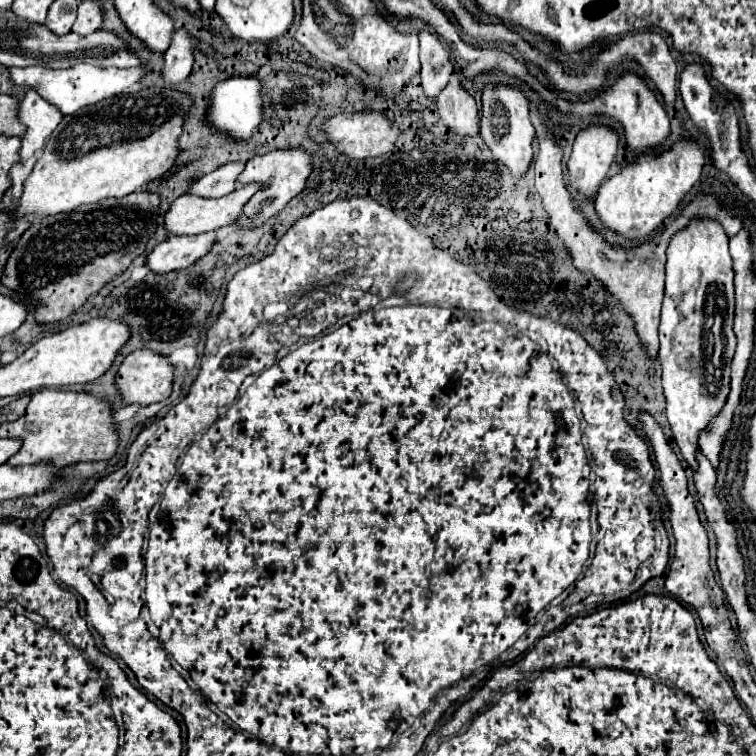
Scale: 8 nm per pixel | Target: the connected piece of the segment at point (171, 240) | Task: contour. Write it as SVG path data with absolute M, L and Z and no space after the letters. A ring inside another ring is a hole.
M215 232L195 236L169 236L157 244L145 258L145 264L153 274L167 274L173 270L185 270L195 260L205 256L215 242Z

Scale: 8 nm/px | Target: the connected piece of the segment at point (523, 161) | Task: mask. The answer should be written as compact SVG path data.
M485 88L483 92L483 116L481 116L481 138L485 146L495 154L499 162L503 162L515 180L523 178L535 160L533 156L533 138L535 138L535 128L529 118L529 104L525 96L515 90L515 88Z

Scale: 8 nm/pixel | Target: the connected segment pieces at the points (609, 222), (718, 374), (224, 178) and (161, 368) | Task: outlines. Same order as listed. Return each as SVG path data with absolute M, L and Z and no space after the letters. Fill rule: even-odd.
M679 140L661 156L639 156L613 178L605 180L595 198L595 212L605 228L627 240L641 240L659 228L681 206L687 192L701 176L705 148L699 142Z
M691 222L673 236L667 250L665 298L659 324L659 360L667 398L667 420L691 468L697 468L697 432L721 410L729 394L731 360L737 346L733 316L735 292L729 240L717 222Z
M233 162L233 164L225 164L221 168L217 168L215 172L199 178L197 182L193 182L187 190L187 194L193 196L201 196L201 198L219 198L225 196L229 192L235 190L235 178L241 174L243 164L241 162Z
M135 350L121 362L115 376L115 390L125 404L149 406L171 394L173 366L167 358L149 350Z

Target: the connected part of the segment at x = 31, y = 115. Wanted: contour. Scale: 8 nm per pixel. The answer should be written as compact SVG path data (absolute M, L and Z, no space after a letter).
M37 92L25 94L19 106L19 122L27 126L27 130L19 136L21 138L21 148L19 148L21 162L27 162L29 158L37 156L37 152L45 146L47 138L57 128L61 118L63 118L61 112L57 112L57 108L53 108L51 104L45 104L45 100L37 96Z

